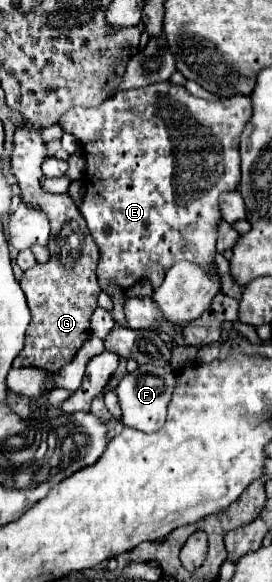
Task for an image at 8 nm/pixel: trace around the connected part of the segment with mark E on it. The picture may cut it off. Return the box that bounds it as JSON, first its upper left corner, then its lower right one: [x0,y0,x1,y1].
[59,81,249,291]

